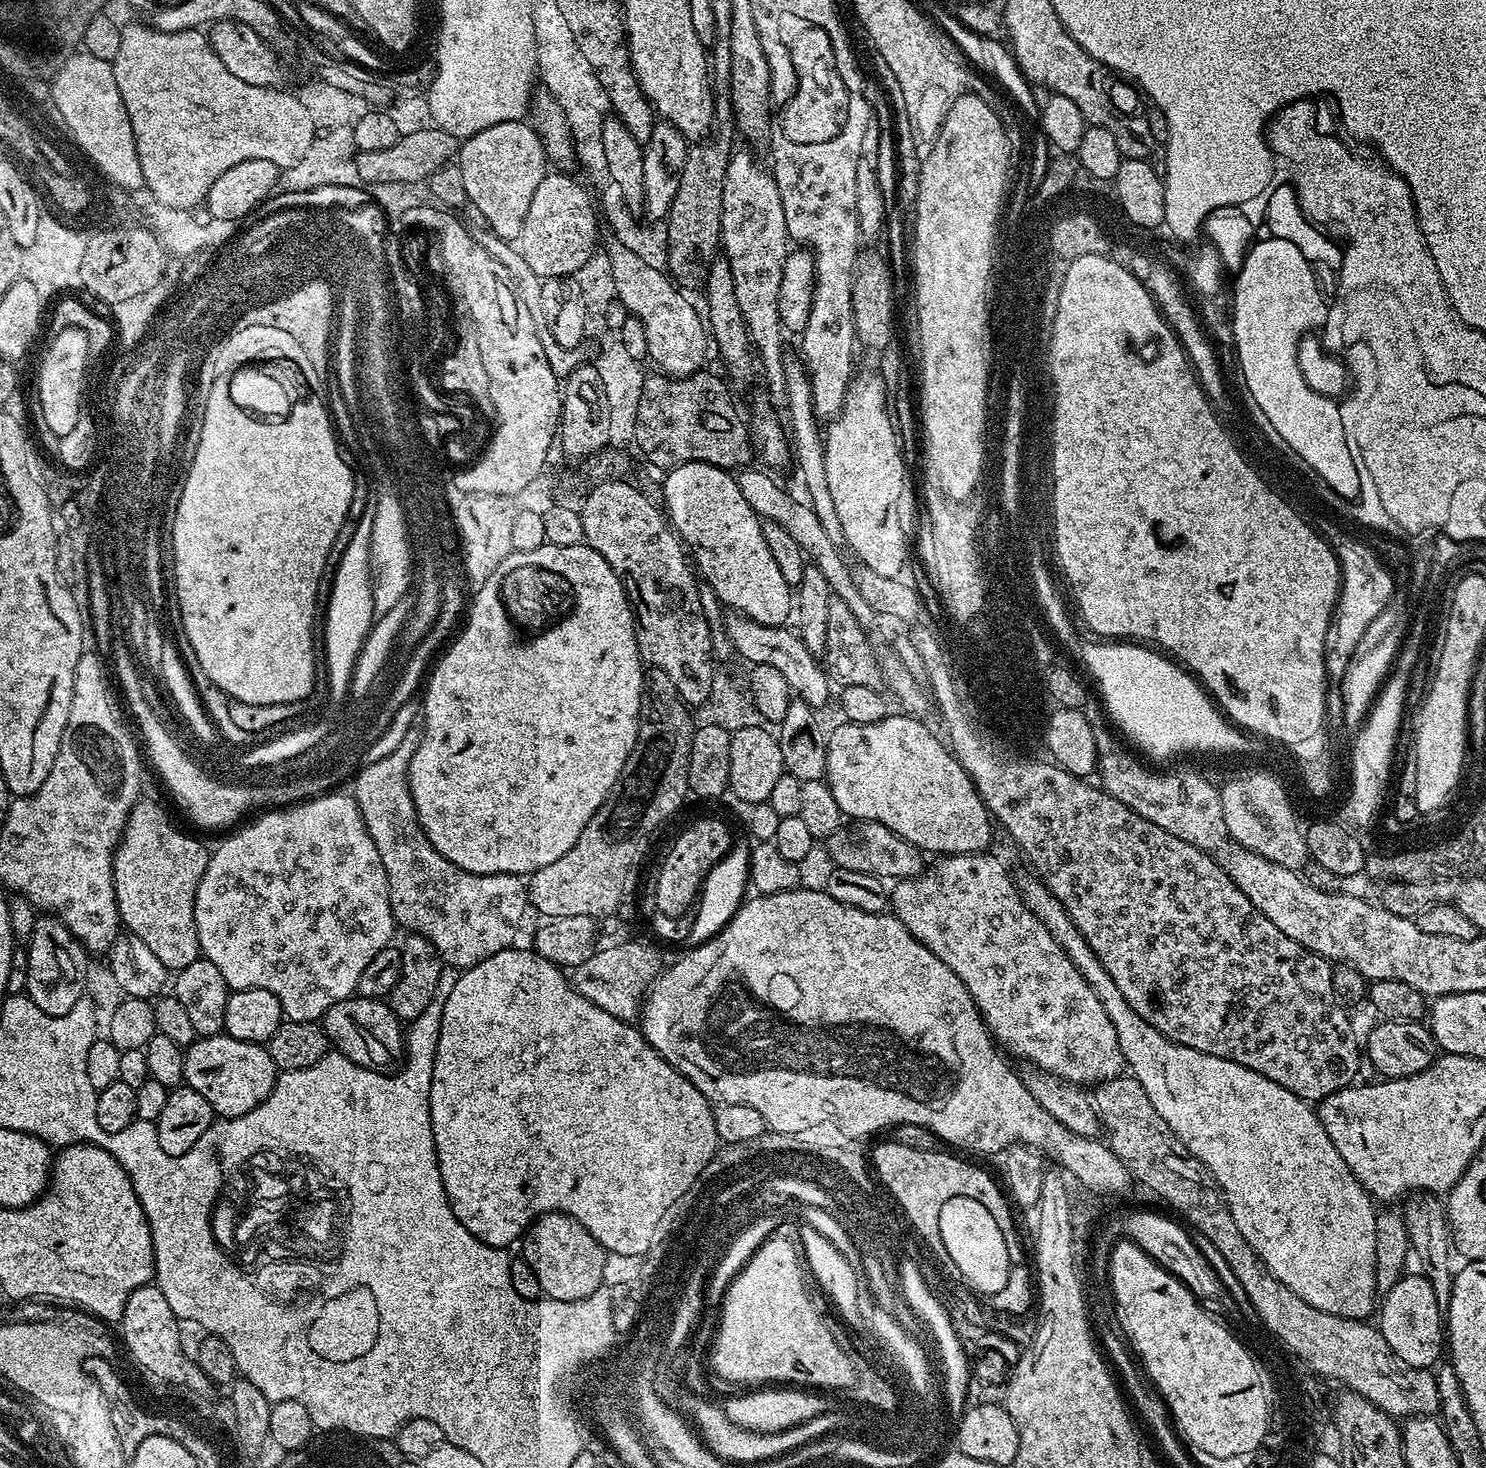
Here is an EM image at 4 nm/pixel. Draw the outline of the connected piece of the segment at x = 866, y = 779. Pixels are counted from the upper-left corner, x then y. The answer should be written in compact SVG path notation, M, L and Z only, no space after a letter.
M889 714L886 718L882 718L878 722L870 722L869 724L850 724L840 722L833 732L827 733L827 754L826 754L826 783L830 791L834 794L834 802L838 802L841 813L845 817L852 820L873 820L874 822L882 822L882 826L886 826L890 830L894 830L894 834L898 834L906 842L910 842L914 847L923 850L925 853L940 852L944 856L961 856L962 854L970 854L971 852L984 852L987 844L992 840L992 828L994 829L994 820L989 813L988 807L984 804L984 800L980 797L979 790L974 786L974 782L968 777L968 771L956 761L955 755L950 751L949 745L944 744L927 728L923 723L923 719L907 714Z

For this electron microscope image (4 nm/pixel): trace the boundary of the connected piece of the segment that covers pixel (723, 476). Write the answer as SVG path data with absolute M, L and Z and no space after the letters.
M690 462L678 465L665 476L668 477L664 480L662 508L666 513L666 520L672 531L686 545L703 583L713 588L725 609L766 626L778 628L787 625L794 612L793 585L788 584L778 571L766 546L766 538L762 538L761 519L750 506L750 502L742 498L742 490L738 490L735 475L731 471L715 468L712 464Z

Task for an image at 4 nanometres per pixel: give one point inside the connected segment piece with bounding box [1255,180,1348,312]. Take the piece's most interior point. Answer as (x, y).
(1281, 201)

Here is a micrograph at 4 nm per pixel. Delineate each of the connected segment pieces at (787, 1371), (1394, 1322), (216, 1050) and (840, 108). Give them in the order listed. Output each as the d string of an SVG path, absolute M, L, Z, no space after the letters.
M777 1234L774 1242L766 1242L761 1244L755 1253L747 1260L747 1264L735 1275L733 1282L728 1285L727 1292L723 1296L722 1311L724 1313L718 1316L718 1327L715 1329L714 1343L710 1348L710 1364L715 1369L715 1373L728 1374L736 1380L745 1380L749 1386L760 1386L763 1380L784 1380L788 1384L813 1384L814 1386L822 1386L830 1389L834 1382L846 1382L850 1379L850 1370L848 1369L848 1358L840 1356L840 1351L835 1348L837 1337L832 1335L830 1329L824 1325L822 1317L816 1313L816 1308L812 1305L812 1300L808 1296L804 1296L804 1276L806 1280L806 1272L803 1267L796 1265L796 1256L798 1260L798 1250L794 1244L790 1244L784 1234Z
M1401 1275L1400 1281L1389 1292L1383 1293L1378 1304L1378 1327L1382 1338L1386 1338L1386 1346L1390 1346L1406 1366L1431 1369L1446 1352L1446 1316L1438 1306L1434 1286L1428 1277L1408 1275Z
M227 1034L205 1036L187 1045L184 1054L184 1084L198 1090L210 1102L217 1117L241 1116L267 1098L276 1085L278 1069L263 1044L242 1042Z
M808 24L808 28L788 28L788 32L784 32L784 35L788 35L788 40L780 40L780 42L789 47L789 63L795 75L797 72L802 80L798 86L798 92L787 104L782 114L780 134L795 143L828 142L836 137L845 125L851 100L850 88L847 88L841 74L837 71L840 70L840 66L834 38L828 31L820 29L820 24Z

